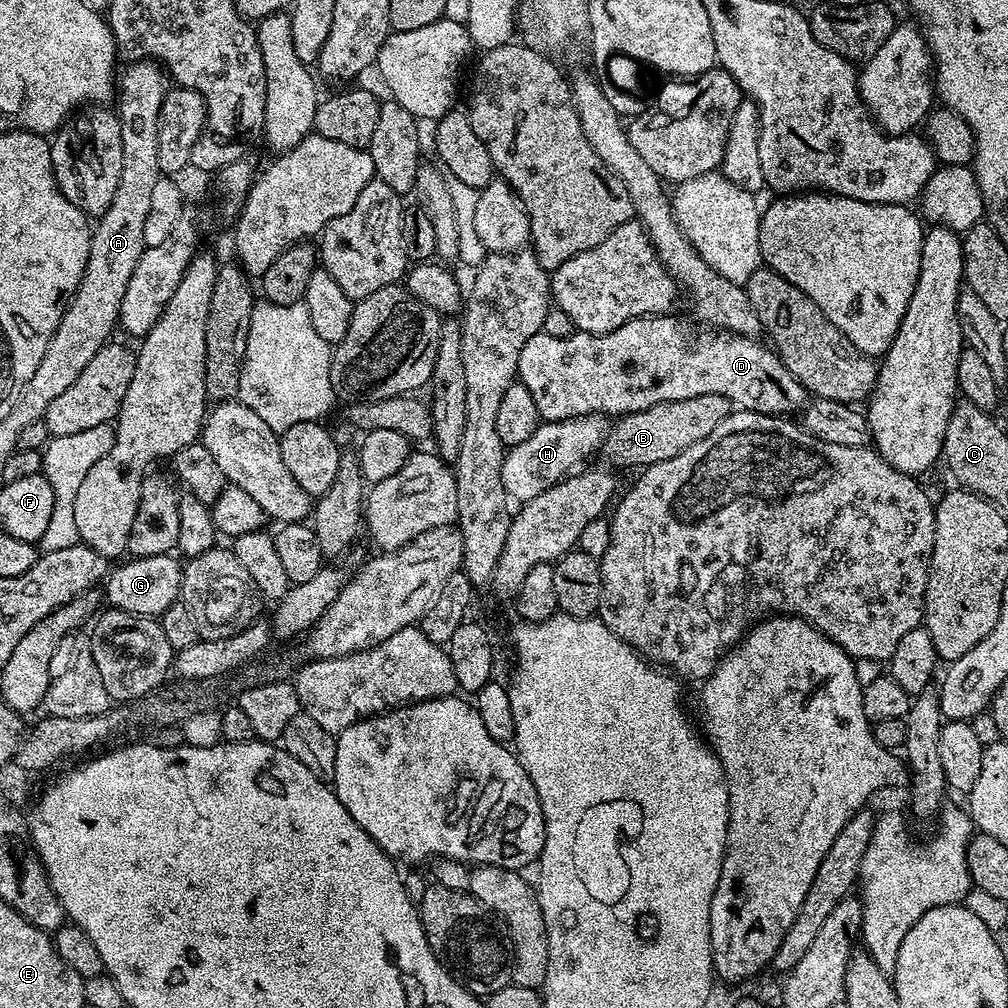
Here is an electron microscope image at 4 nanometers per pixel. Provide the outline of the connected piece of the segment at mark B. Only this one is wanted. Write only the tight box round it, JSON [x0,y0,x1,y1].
[602,394,734,470]

